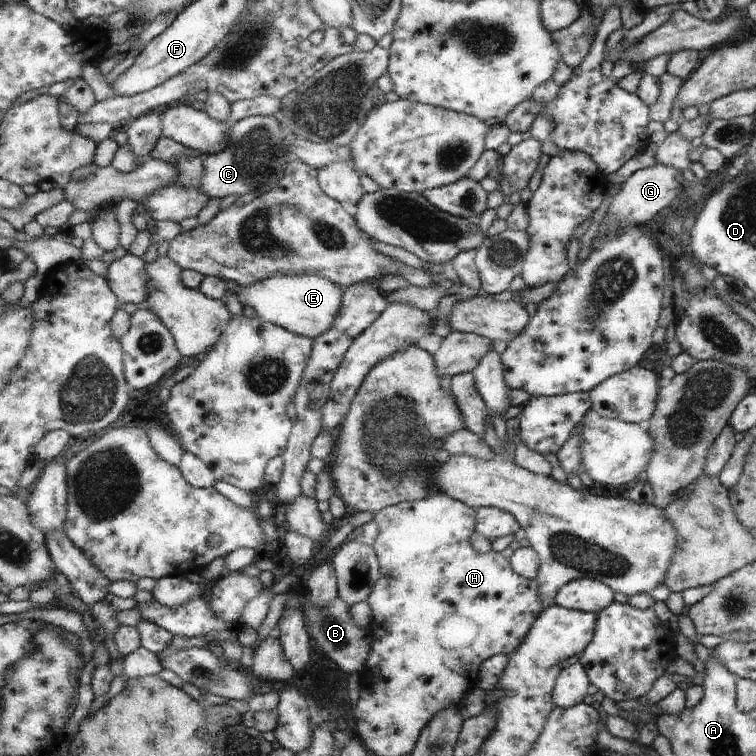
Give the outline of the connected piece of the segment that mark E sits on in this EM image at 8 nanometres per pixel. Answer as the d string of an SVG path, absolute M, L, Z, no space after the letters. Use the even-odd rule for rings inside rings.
M277 275L252 285L242 285L235 281L226 283L228 290L236 294L240 304L250 306L264 321L313 340L332 328L342 309L344 288L319 275Z

